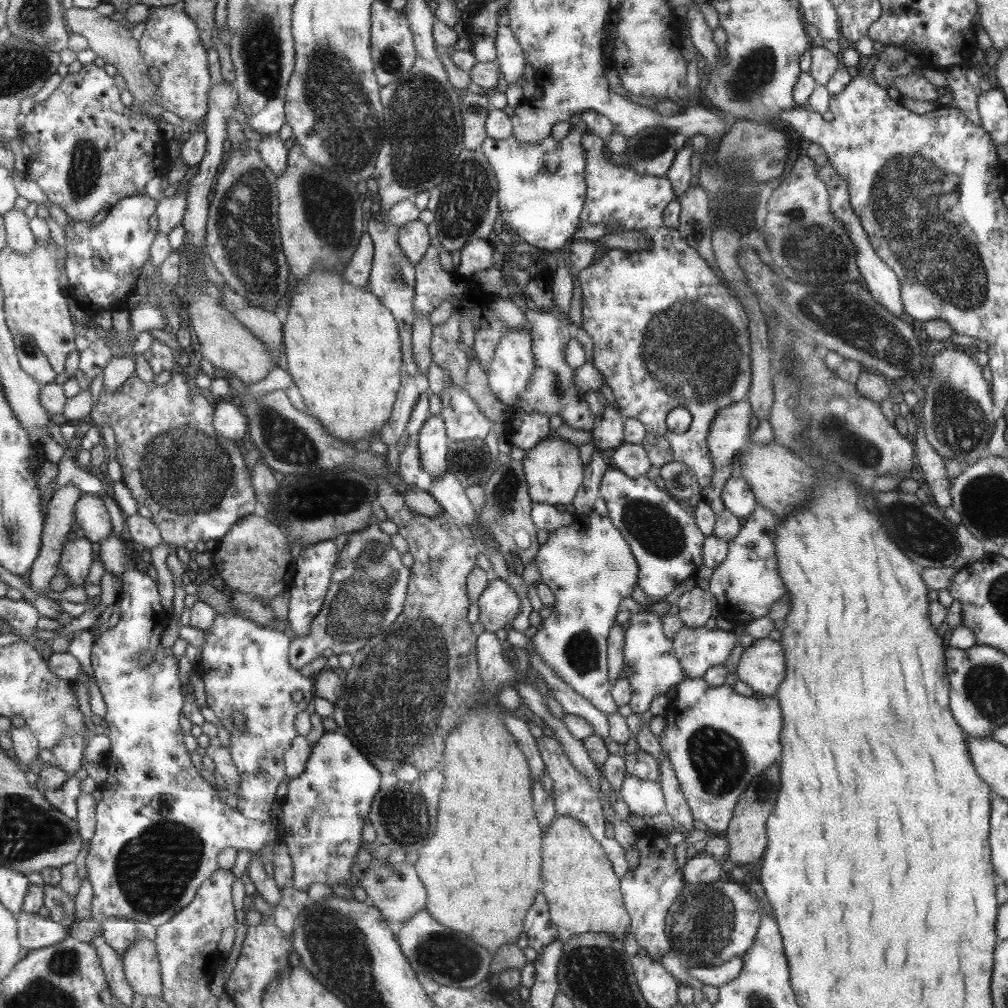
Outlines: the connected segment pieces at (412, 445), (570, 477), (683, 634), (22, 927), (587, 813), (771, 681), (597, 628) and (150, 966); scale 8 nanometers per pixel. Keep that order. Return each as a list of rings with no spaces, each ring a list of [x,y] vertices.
[[[409,437],[400,455],[398,476],[404,481],[404,485],[430,492],[432,478],[428,475],[428,471],[421,468],[418,441],[415,437]]]
[[[560,437],[543,439],[534,448],[526,452],[523,459],[527,485],[534,503],[570,504],[578,496],[583,481],[586,480],[584,462],[579,448]]]
[[[682,627],[672,642],[688,678],[703,678],[713,666],[725,664],[739,638],[732,631]]]
[[[23,912],[18,918],[20,940],[26,952],[56,946],[70,937],[70,928],[39,913]]]
[[[544,736],[537,740],[537,748],[540,750],[544,768],[548,776],[554,781],[554,804],[557,816],[568,816],[574,818],[578,822],[584,823],[591,834],[599,841],[603,850],[607,854],[607,858],[614,864],[615,873],[622,879],[628,873],[628,862],[624,858],[624,848],[618,844],[617,840],[606,838],[606,820],[602,816],[602,799],[599,798],[598,792],[594,790],[592,782],[586,776],[575,768],[571,760],[567,758],[566,752],[558,739]]]
[[[769,637],[753,641],[744,649],[737,667],[738,680],[745,682],[753,692],[764,695],[774,695],[779,692],[780,685],[787,680],[787,652],[783,644]]]
[[[594,510],[590,514],[575,514],[572,525],[550,531],[548,540],[540,545],[534,560],[540,570],[540,583],[546,584],[556,598],[553,613],[543,619],[531,634],[534,648],[548,664],[548,668],[552,668],[554,674],[558,674],[564,682],[568,682],[576,694],[589,700],[604,715],[615,714],[619,708],[613,696],[610,696],[606,638],[616,624],[618,604],[626,596],[632,596],[635,586],[639,584],[639,562],[635,559],[630,543],[608,515],[602,516]]]
[[[139,935],[134,946],[124,956],[125,969],[136,993],[146,997],[162,998],[162,964],[155,940]]]

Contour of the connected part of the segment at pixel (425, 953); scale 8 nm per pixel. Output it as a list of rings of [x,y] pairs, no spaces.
[[[426,909],[414,917],[394,926],[403,953],[410,961],[415,972],[430,974],[430,978],[444,986],[472,988],[491,975],[493,954],[480,943],[472,941],[467,934],[442,926]]]

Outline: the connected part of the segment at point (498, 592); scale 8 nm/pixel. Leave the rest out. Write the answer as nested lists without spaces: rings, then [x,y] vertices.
[[[495,577],[489,580],[477,603],[480,610],[479,622],[488,632],[506,628],[506,624],[514,621],[522,609],[522,599],[516,594],[515,587]]]

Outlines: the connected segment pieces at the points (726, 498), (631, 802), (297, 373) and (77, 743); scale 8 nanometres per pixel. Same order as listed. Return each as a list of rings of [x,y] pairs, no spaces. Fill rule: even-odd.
[[[733,474],[726,480],[721,497],[725,508],[739,518],[751,517],[758,508],[758,499],[751,484],[738,474]]]
[[[626,774],[621,795],[629,806],[629,812],[642,817],[656,816],[665,809],[665,797],[658,781],[641,780]]]
[[[321,265],[302,281],[298,282],[298,286],[294,288],[296,294],[294,298],[286,304],[288,315],[286,322],[282,324],[282,336],[285,344],[285,354],[288,363],[288,372],[292,375],[293,382],[299,388],[302,395],[303,403],[306,405],[307,413],[314,416],[322,424],[330,436],[338,439],[350,439],[354,444],[361,438],[372,438],[374,434],[379,438],[381,429],[387,424],[388,418],[391,418],[394,409],[396,397],[401,387],[400,366],[402,366],[402,352],[400,352],[400,336],[398,336],[398,325],[394,314],[388,307],[384,307],[380,300],[366,287],[354,286],[345,282],[340,273],[334,270],[324,269]]]
[[[82,736],[69,737],[57,748],[41,751],[41,759],[47,766],[60,766],[62,770],[71,777],[75,777],[76,772],[82,768],[84,750],[86,750],[85,740]]]

